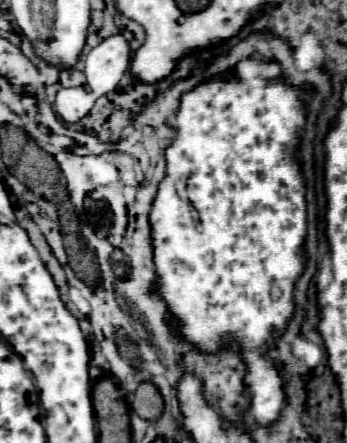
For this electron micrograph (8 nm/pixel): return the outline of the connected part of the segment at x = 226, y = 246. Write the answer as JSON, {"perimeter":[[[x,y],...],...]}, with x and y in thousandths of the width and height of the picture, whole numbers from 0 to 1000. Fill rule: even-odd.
{"perimeter":[[[732,129],[697,133],[686,142],[680,178],[628,174],[524,214],[519,246],[490,269],[507,309],[478,336],[484,400],[461,413],[432,476],[461,666],[519,720],[524,738],[513,743],[548,774],[565,774],[582,788],[622,788],[640,765],[697,774],[697,806],[715,824],[715,941],[726,941],[732,959],[778,959],[818,919],[818,878],[801,833],[767,815],[755,788],[818,747],[824,725],[847,702],[847,639],[876,607],[870,553],[882,535],[882,418],[847,359],[847,336],[865,323],[859,291],[876,282],[876,269],[870,205],[813,187],[801,147]],[[507,395],[548,395],[548,454],[536,440],[513,436]],[[548,458],[571,476],[576,521],[553,490]]]}

